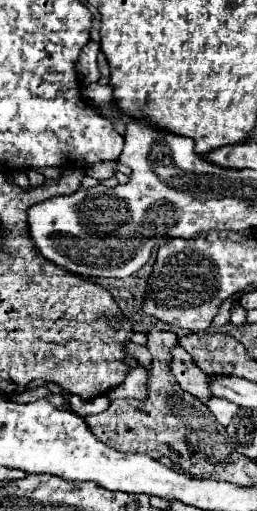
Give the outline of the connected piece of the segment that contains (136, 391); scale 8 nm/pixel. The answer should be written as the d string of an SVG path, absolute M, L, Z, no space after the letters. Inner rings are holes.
M144 366L130 368L130 374L126 376L126 380L122 384L114 386L112 390L108 390L106 396L110 400L118 400L118 398L142 400L146 396L146 368Z

